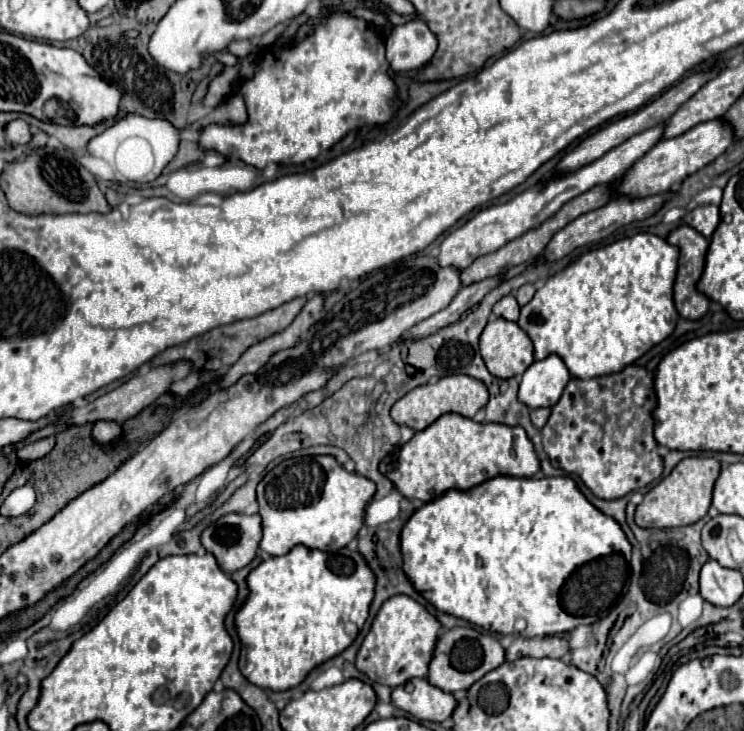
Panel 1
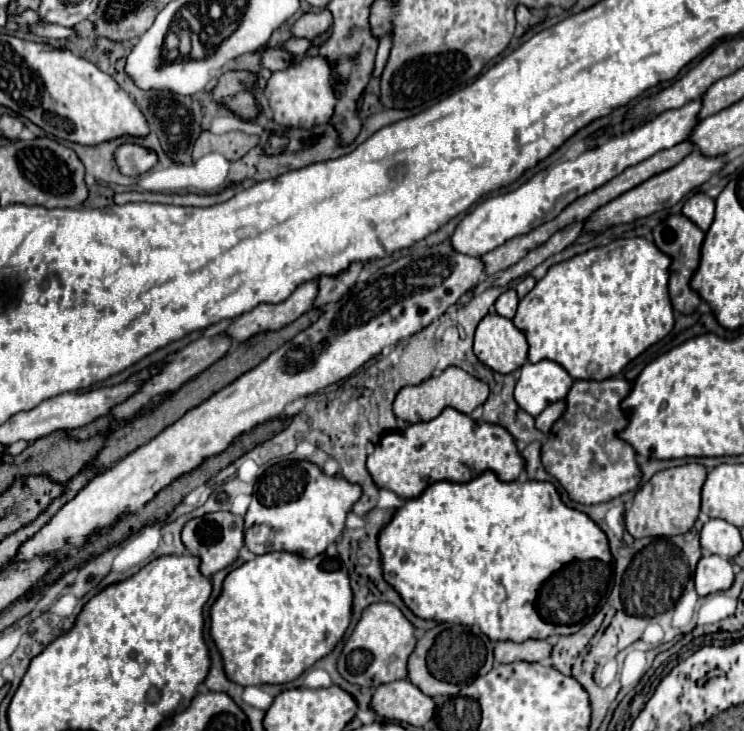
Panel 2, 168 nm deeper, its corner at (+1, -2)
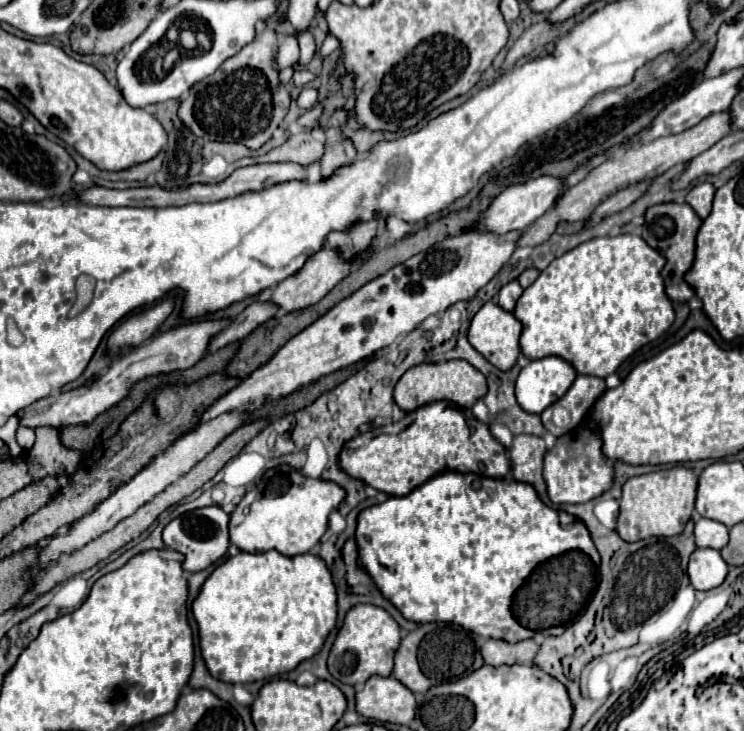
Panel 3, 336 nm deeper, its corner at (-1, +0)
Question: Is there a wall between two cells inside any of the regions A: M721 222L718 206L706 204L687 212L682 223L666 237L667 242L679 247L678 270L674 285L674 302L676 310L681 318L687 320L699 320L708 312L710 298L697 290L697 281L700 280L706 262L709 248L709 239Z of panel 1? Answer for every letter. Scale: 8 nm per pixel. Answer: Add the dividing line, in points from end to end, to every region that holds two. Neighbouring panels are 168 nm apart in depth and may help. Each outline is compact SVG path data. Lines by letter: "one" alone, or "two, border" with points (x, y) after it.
A: two, border (682, 223), (687, 223), (708, 240)

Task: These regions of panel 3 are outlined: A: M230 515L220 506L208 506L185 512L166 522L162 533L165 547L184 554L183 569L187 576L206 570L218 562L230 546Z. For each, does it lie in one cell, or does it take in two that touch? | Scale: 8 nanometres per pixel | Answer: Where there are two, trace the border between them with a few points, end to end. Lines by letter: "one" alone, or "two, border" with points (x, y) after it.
A: one

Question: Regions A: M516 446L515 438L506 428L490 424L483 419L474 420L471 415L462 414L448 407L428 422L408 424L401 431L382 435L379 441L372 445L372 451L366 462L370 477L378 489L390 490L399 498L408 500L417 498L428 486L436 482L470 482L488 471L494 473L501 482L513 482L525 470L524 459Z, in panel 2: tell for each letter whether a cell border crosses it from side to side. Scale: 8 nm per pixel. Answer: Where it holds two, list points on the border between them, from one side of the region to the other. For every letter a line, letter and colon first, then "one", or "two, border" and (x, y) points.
A: one

